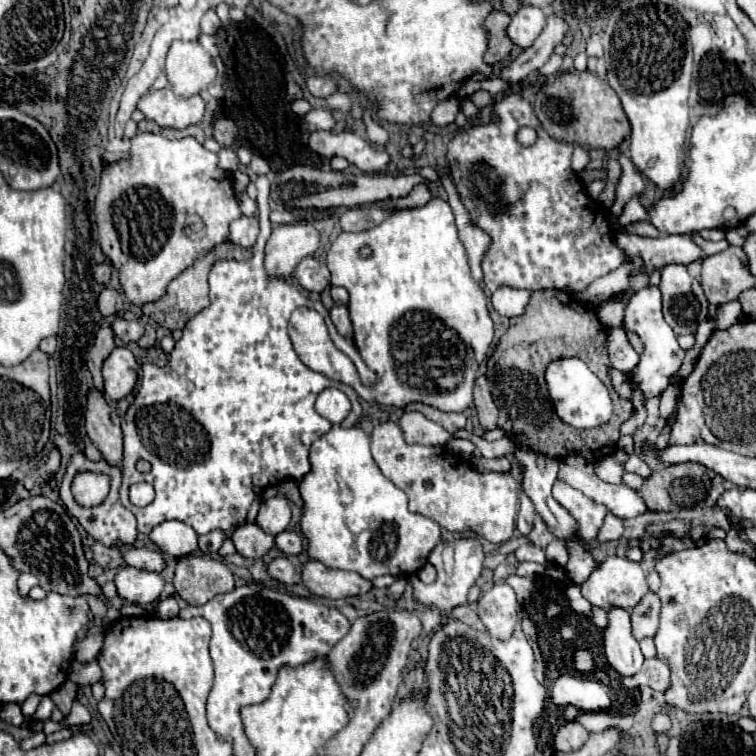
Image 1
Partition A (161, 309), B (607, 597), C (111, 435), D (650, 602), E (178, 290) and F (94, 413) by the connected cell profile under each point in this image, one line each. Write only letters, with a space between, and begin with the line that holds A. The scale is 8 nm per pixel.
A E
B
C F
D

